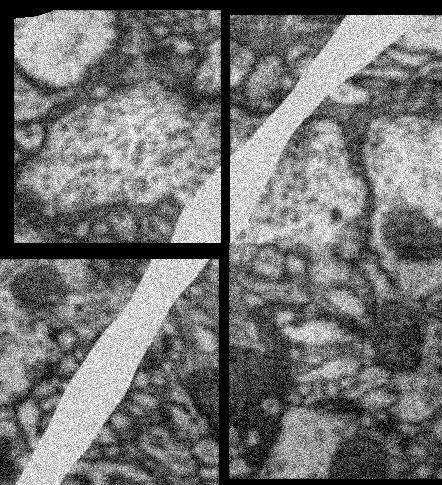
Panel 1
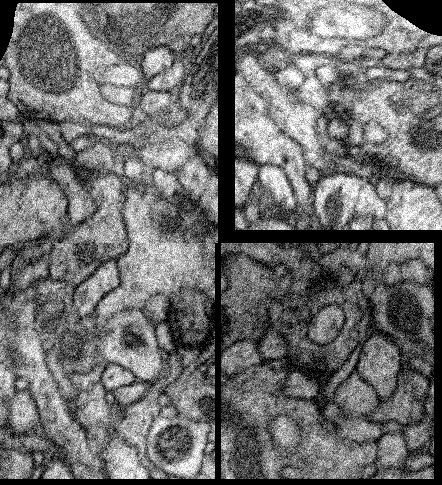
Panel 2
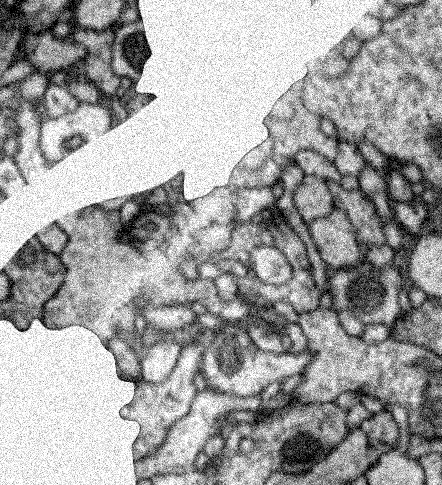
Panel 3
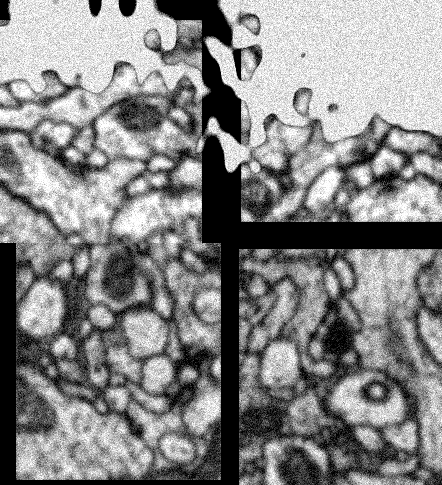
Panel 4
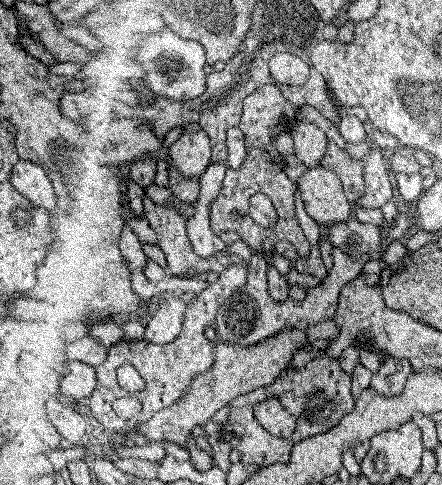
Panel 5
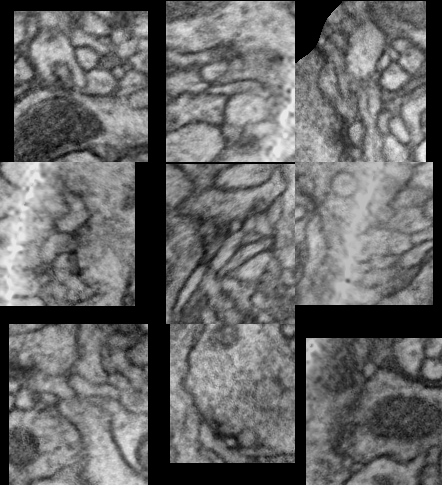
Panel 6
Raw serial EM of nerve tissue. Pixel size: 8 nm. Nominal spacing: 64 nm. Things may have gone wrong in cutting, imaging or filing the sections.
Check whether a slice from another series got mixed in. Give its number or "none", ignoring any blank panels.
1

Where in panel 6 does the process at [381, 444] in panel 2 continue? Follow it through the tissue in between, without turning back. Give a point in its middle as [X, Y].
[213, 73]

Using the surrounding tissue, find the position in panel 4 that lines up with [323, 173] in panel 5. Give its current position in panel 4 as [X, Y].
[144, 354]

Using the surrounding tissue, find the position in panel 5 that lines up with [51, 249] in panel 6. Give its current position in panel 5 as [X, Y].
[69, 380]

